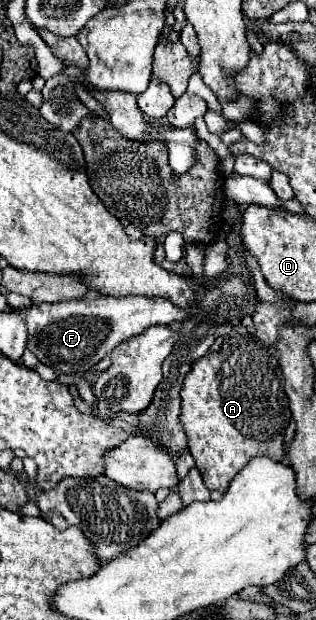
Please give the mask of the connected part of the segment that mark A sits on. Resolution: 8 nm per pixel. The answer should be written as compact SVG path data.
M238 332L226 338L218 352L196 360L186 374L180 396L180 420L188 436L188 450L210 490L226 492L236 472L256 456L284 460L284 430L292 418L288 398L282 388L276 352L256 336Z

